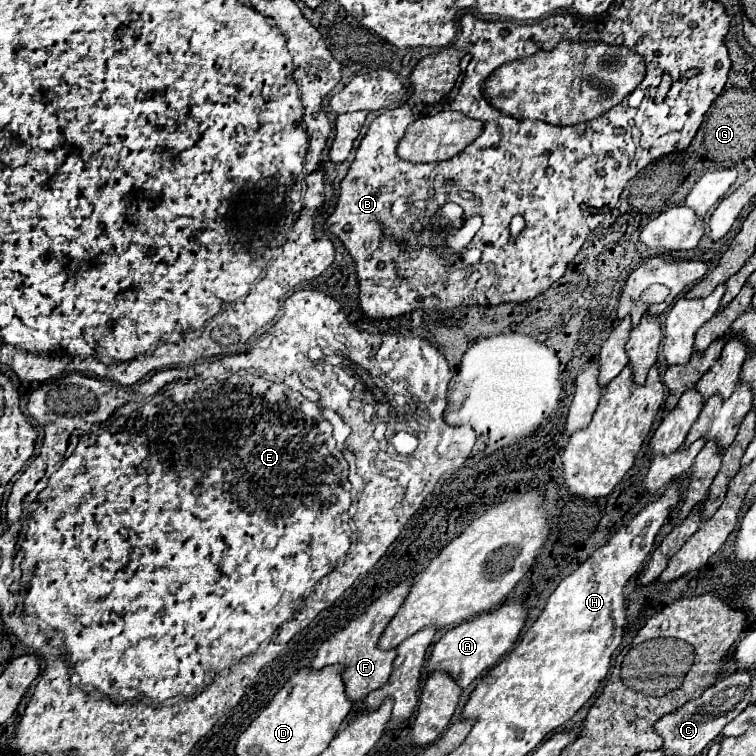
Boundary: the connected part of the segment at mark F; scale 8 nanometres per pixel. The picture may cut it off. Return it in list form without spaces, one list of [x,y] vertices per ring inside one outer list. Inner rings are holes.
[[[410,580],[402,582],[400,586],[392,588],[390,592],[382,594],[370,608],[368,612],[364,612],[360,618],[352,620],[344,630],[336,632],[334,636],[330,636],[326,642],[322,642],[322,646],[318,648],[316,658],[312,660],[310,668],[312,670],[320,670],[324,666],[332,666],[332,664],[340,664],[344,666],[344,686],[346,686],[346,698],[352,704],[360,704],[370,692],[378,690],[380,686],[384,686],[390,678],[392,672],[392,660],[396,656],[396,650],[378,650],[376,642],[380,638],[380,632],[388,626],[388,622],[394,618],[394,614],[398,612],[398,608],[402,606],[404,598],[408,596],[410,590]]]

